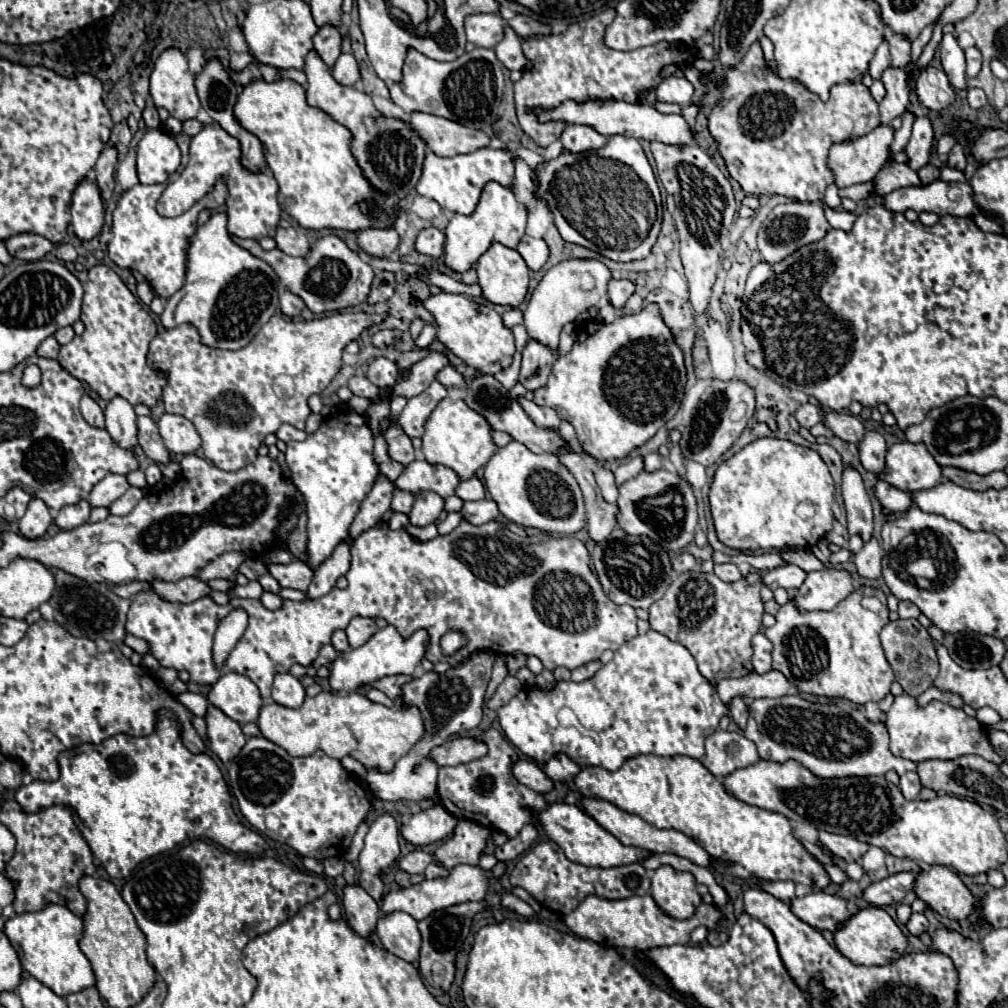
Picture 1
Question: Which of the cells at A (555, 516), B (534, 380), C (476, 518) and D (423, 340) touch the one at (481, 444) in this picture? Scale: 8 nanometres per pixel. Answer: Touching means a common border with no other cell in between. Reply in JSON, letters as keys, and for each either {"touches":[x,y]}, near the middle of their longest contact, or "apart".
{"A":{"touches":[489,458]},"B":"apart","C":"apart","D":"apart"}

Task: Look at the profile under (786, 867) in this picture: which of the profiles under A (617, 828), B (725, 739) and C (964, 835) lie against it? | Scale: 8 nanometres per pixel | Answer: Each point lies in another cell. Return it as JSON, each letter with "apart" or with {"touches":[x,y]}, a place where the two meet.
{"A":{"touches":[652,824]},"B":{"touches":[709,771]},"C":{"touches":[753,804]}}

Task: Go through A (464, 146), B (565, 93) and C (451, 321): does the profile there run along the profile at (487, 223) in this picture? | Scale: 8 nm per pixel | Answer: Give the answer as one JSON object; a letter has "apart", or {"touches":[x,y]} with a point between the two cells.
{"A":"apart","B":"apart","C":"apart"}

